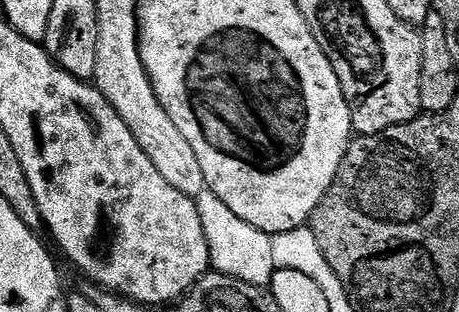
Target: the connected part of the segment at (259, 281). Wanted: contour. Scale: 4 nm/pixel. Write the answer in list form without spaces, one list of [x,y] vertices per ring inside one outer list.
[[[208,188],[196,195],[199,218],[203,220],[203,232],[209,245],[209,260],[212,269],[219,274],[226,274],[235,280],[243,280],[247,284],[268,287],[273,281],[274,265],[271,260],[271,237],[259,228],[239,220],[215,192]]]

